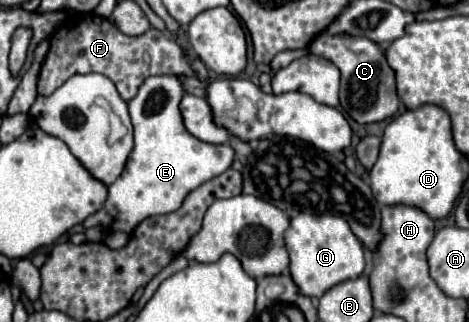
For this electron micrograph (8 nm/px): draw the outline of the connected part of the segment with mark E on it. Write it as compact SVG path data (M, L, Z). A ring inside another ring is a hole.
M152 75L140 85L140 91L128 103L134 125L134 149L122 175L108 187L106 205L84 221L86 229L100 225L110 231L132 233L146 217L176 211L190 191L222 175L232 165L234 149L230 145L204 143L186 131L180 113L182 97L184 87L178 75Z

